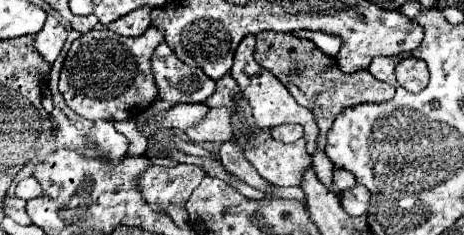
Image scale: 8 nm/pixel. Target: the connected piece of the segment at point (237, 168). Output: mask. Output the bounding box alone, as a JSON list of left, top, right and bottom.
[219,141,275,195]

